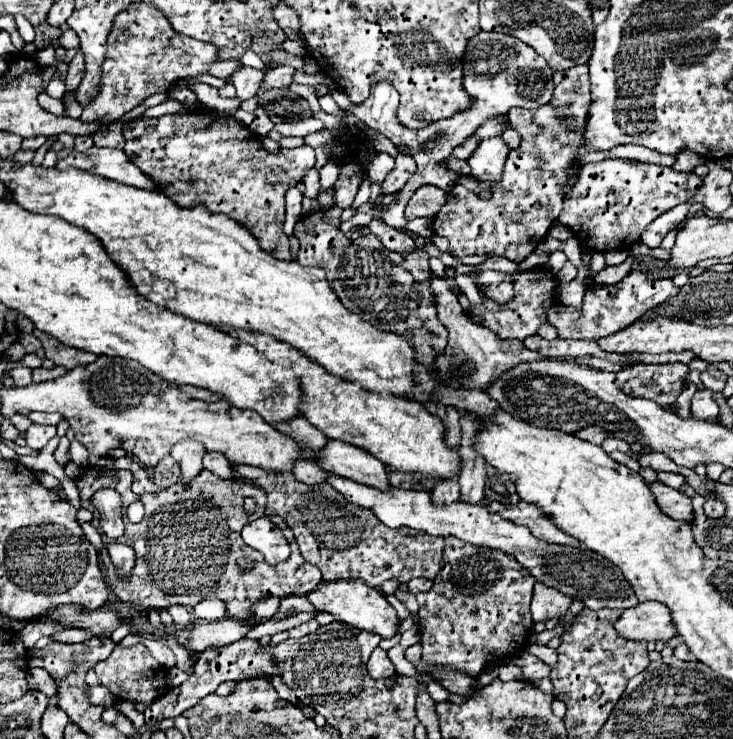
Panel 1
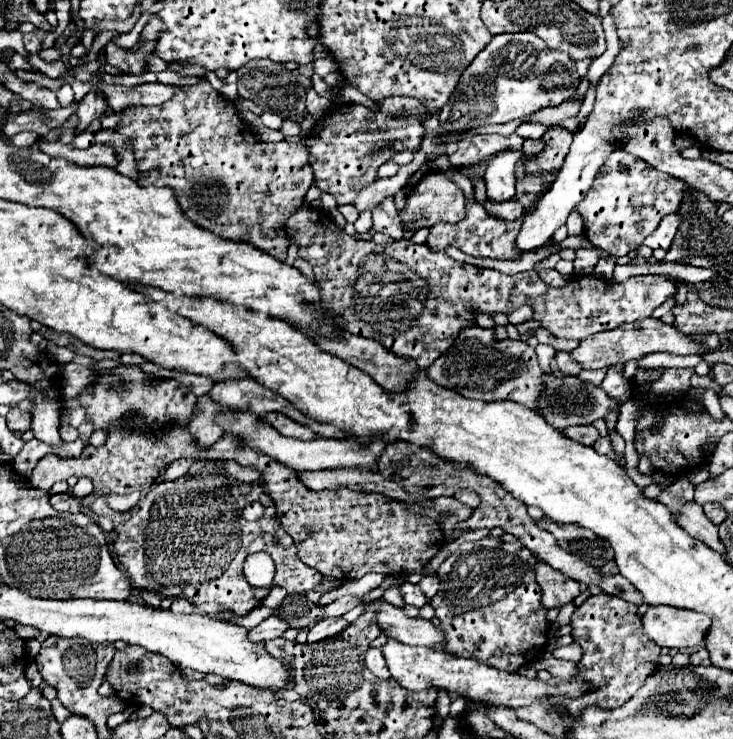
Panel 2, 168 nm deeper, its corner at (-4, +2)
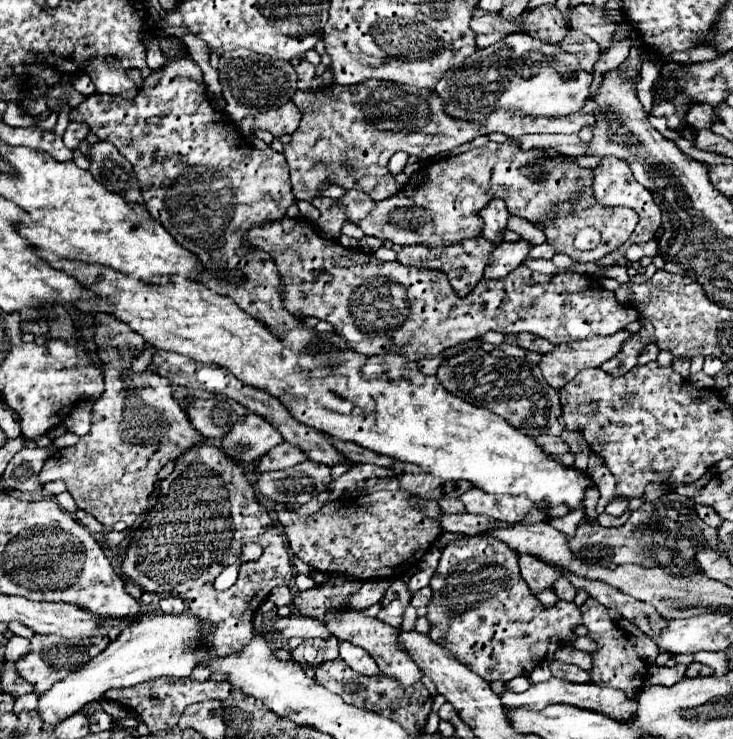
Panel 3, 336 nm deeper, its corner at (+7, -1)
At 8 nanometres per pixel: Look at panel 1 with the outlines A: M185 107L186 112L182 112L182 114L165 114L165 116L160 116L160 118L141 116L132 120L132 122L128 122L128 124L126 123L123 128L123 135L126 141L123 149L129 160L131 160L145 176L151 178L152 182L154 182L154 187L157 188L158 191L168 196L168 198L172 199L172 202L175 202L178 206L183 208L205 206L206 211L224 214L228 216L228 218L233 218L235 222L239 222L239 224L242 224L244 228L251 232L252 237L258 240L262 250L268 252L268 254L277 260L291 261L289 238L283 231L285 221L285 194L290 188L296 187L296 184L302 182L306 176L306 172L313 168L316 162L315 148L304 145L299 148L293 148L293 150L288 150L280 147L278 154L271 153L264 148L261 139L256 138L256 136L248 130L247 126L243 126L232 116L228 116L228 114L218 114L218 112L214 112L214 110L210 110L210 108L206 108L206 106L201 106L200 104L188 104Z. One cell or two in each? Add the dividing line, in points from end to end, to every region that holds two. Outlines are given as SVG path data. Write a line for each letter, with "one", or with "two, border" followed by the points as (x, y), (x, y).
A: one

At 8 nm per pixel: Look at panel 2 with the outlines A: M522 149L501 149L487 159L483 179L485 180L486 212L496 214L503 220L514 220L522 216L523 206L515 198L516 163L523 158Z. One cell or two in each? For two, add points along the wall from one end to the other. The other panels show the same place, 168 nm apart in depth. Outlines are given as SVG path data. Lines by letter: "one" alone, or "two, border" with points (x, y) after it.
A: two, border (487, 196), (496, 201), (514, 198)

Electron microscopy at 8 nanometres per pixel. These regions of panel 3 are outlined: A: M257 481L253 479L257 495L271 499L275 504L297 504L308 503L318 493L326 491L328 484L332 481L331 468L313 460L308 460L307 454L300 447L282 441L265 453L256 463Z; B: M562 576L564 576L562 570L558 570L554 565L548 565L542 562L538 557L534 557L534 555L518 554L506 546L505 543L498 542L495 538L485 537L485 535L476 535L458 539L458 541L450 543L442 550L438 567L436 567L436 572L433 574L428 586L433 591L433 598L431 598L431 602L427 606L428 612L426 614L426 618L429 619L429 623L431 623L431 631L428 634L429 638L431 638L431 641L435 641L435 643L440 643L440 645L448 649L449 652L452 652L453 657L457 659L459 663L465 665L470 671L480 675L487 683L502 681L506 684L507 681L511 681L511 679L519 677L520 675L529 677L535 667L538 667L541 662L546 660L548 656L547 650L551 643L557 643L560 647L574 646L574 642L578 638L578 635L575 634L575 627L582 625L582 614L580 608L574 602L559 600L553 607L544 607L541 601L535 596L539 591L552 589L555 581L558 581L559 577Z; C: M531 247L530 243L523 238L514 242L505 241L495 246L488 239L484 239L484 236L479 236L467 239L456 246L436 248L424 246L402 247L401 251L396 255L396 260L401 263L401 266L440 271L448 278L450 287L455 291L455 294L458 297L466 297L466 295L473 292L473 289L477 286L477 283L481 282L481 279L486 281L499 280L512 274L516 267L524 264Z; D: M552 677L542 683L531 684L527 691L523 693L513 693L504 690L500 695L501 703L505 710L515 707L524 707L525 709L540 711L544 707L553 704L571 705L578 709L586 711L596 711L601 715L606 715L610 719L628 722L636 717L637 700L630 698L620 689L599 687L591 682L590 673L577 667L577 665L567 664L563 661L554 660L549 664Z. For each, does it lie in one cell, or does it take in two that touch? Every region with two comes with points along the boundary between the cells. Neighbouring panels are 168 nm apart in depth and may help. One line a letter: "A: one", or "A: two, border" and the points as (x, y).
A: two, border (307, 460), (292, 466), (257, 473)
B: two, border (518, 554), (516, 558), (520, 576), (534, 594)
C: two, border (496, 246), (485, 264), (482, 278)
D: two, border (552, 676), (564, 678), (573, 683), (592, 682)

